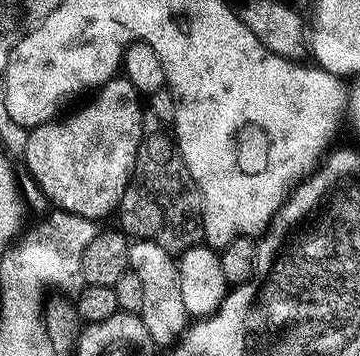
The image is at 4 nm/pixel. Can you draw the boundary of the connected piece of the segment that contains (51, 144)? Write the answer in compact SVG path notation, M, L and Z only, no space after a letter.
M123 78L107 80L104 85L95 89L92 98L89 104L81 103L77 112L69 111L63 118L31 129L26 138L22 158L33 182L57 204L56 208L61 213L100 222L103 221L103 216L108 216L111 212L113 215L120 207L120 199L126 190L128 179L132 176L138 146L146 135L146 129L144 112L140 109L142 96L130 81Z

